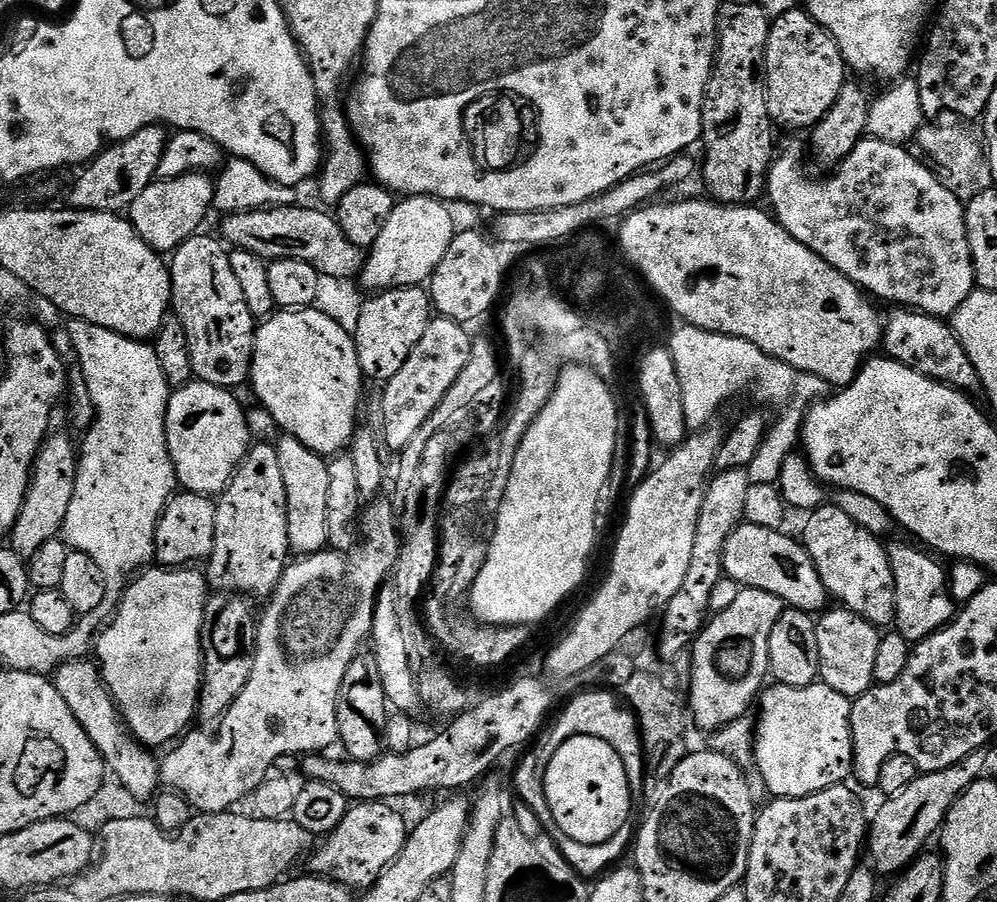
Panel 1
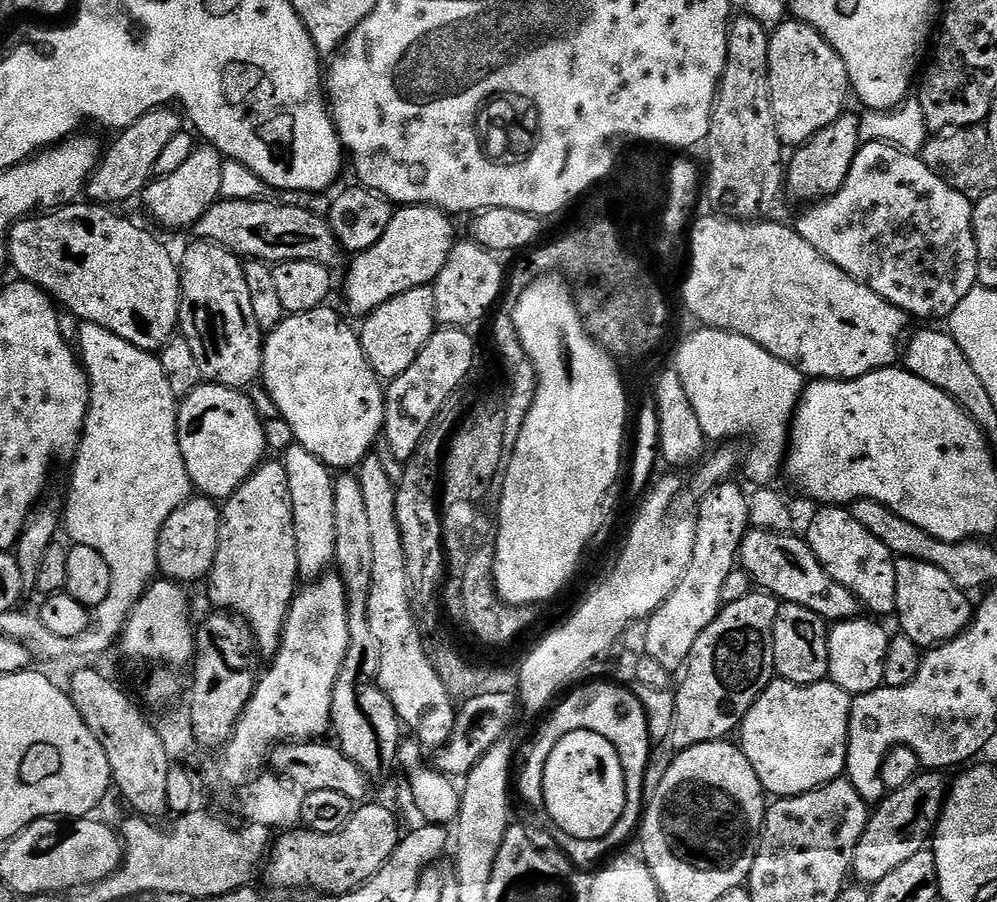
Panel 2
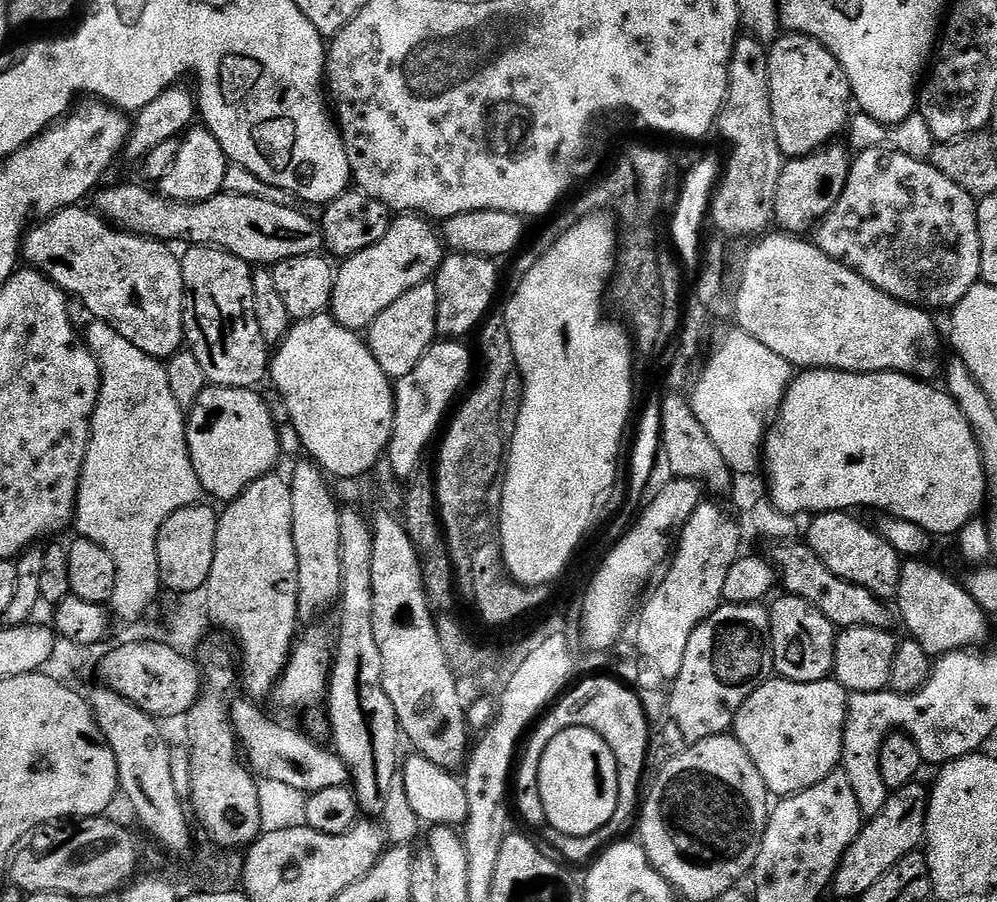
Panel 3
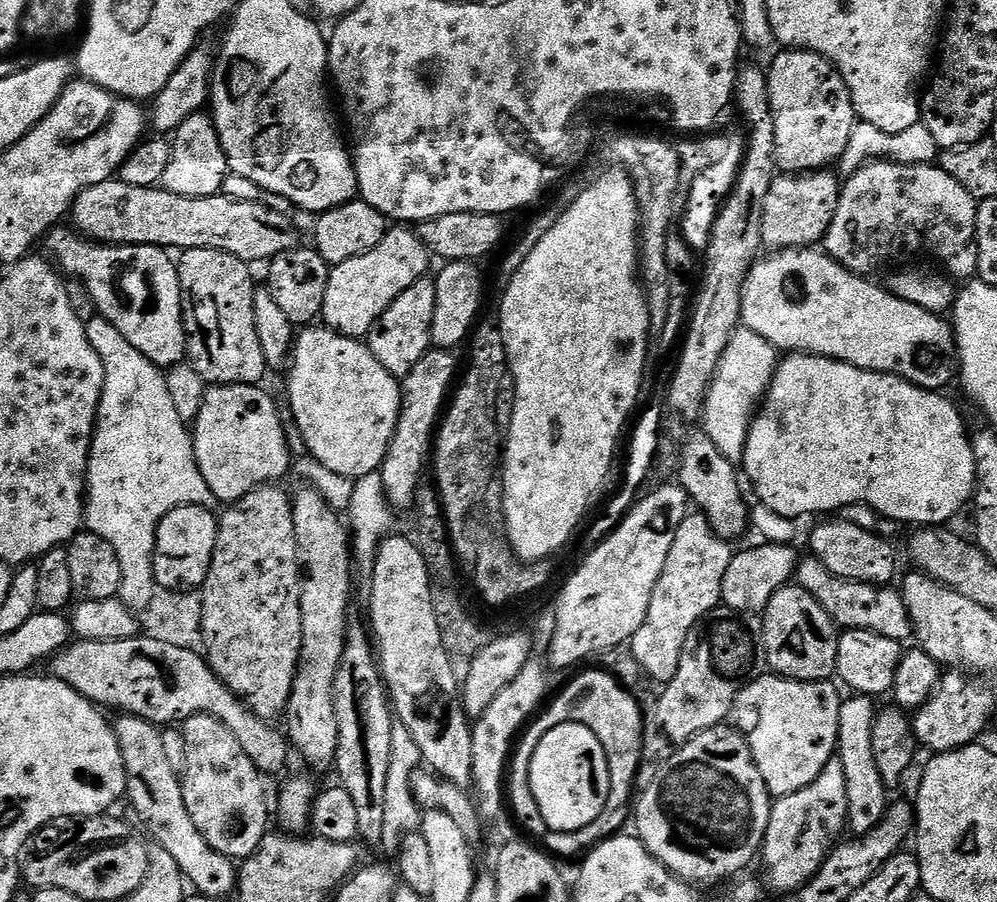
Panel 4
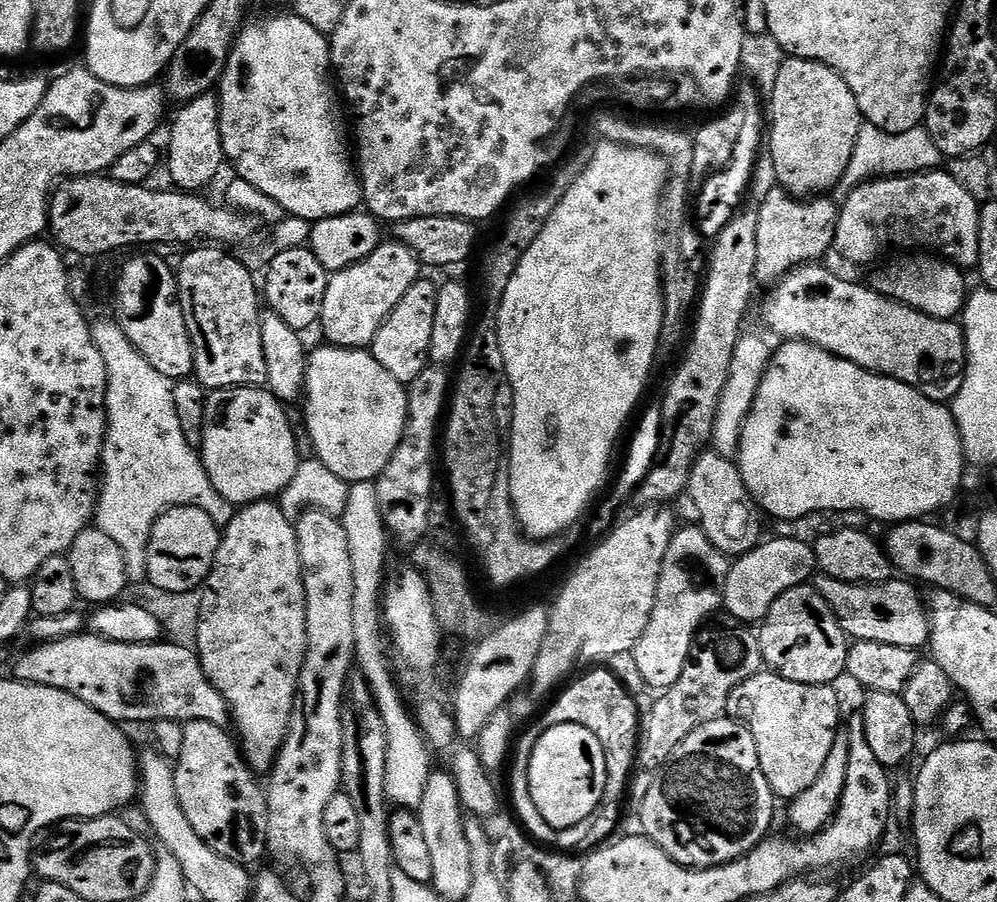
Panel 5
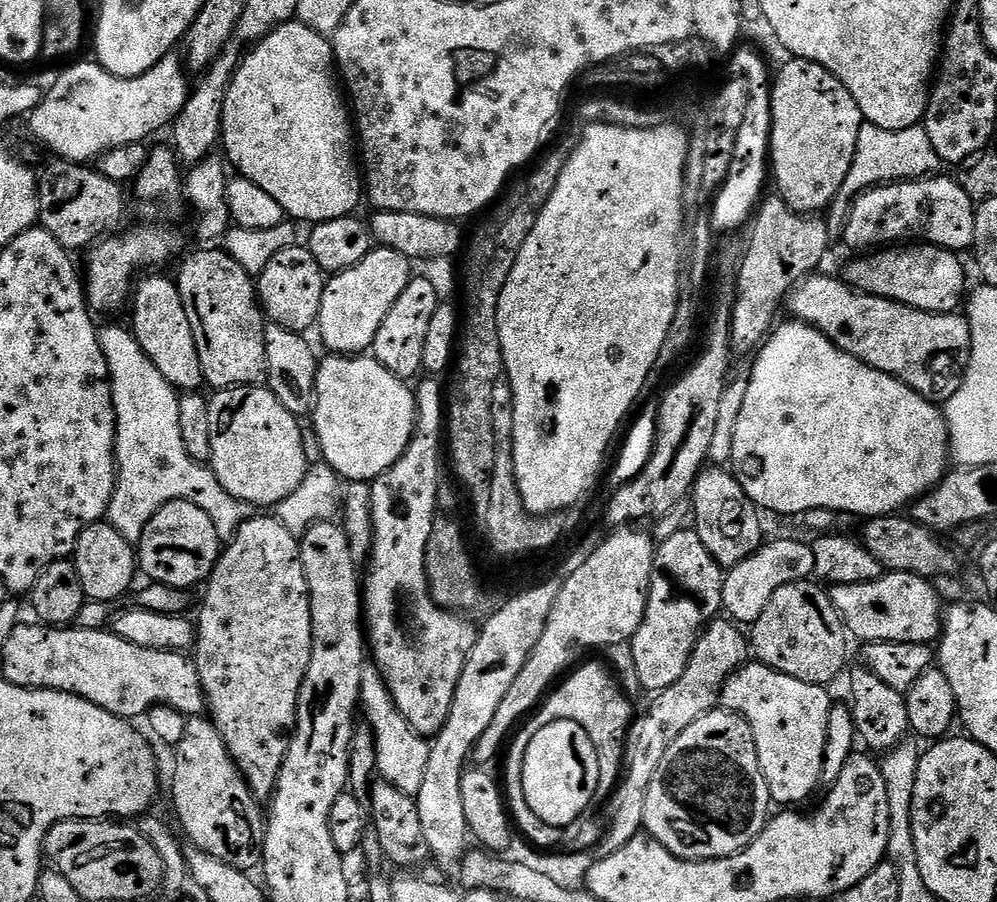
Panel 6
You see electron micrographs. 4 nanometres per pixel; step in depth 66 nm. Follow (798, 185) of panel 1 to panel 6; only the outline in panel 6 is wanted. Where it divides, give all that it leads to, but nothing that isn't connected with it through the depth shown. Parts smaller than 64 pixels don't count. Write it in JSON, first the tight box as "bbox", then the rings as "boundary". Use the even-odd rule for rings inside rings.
{"bbox":[844,174,976,254],"boundary":[[[933,174],[922,180],[885,182],[860,193],[852,201],[844,221],[845,245],[862,250],[880,250],[901,242],[919,242],[957,254],[974,245],[976,205],[959,179]]]}

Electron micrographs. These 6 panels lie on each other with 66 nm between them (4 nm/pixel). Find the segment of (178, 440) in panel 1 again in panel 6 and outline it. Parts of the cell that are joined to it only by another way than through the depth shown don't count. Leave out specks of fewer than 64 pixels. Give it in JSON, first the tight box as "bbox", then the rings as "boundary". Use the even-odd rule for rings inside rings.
{"bbox":[209,386,310,510],"boundary":[[[266,386],[219,389],[209,399],[212,472],[234,498],[268,510],[281,504],[306,478],[310,467],[301,421]]]}

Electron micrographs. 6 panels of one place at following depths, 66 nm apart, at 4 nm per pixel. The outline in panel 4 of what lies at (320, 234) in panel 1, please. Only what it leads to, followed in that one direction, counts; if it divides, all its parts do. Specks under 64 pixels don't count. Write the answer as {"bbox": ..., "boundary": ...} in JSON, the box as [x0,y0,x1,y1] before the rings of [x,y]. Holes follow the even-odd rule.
{"bbox":[70,178,302,262],"boundary":[[[119,178],[98,182],[98,186],[80,192],[70,209],[73,227],[87,239],[101,244],[153,244],[165,250],[187,250],[189,248],[209,248],[234,254],[234,258],[245,262],[264,260],[270,262],[292,248],[301,247],[302,237],[292,225],[291,219],[258,202],[231,200],[223,194],[206,198],[190,198],[168,192],[163,186],[143,188],[130,186]]]}

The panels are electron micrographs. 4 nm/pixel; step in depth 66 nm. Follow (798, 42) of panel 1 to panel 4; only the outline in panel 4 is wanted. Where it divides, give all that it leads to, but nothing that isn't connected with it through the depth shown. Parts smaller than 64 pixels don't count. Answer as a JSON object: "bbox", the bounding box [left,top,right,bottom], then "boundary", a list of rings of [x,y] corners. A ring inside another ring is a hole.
{"bbox":[767,50,858,174],"boundary":[[[780,50],[767,73],[777,169],[784,174],[799,174],[835,165],[858,123],[850,90],[838,70],[816,52]]]}

